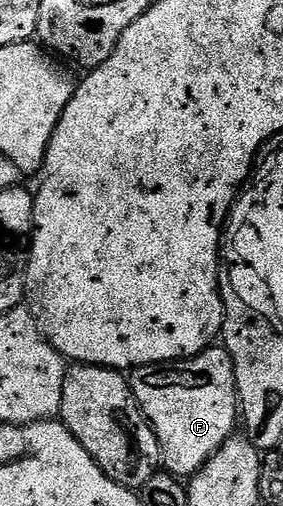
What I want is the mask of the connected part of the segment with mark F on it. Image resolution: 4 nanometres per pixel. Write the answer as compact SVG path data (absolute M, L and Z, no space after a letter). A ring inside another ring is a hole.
M210 347L199 355L186 357L183 361L163 361L155 365L140 365L132 370L129 386L135 399L149 420L149 426L155 431L161 448L164 468L178 479L192 478L193 474L210 461L223 447L229 437L234 436L239 425L239 402L237 400L237 380L233 356L223 347Z

